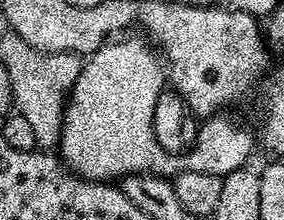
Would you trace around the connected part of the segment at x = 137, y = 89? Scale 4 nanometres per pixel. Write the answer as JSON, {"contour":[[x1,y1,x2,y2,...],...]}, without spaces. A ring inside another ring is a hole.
{"contour":[[127,34,114,42,104,44,102,48,98,48,84,59,81,74,71,87,69,99,63,110,63,129,57,145,62,163,76,176,100,182,115,182,125,176,140,174,173,178,179,172,189,170,225,177,233,170,244,167,250,161,247,159,250,158,255,144,257,148,257,140,256,137,255,140,251,137,249,129,242,128,235,120,230,120,227,114,216,114,204,123,207,125,200,130,199,137,195,140,195,148,191,146,177,153,166,152,158,145,151,125,153,100,150,95,143,96,143,88,149,87,150,84,159,84,162,80,164,83,165,64,142,35,139,35,140,37,131,35,135,34]]}

